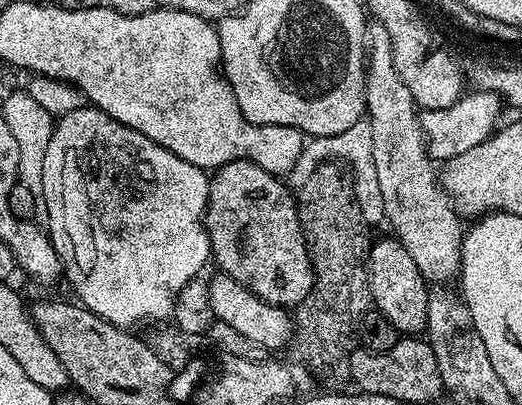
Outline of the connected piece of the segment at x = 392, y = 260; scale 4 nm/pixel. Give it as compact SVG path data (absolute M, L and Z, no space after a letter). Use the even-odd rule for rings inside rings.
M396 238L375 239L370 245L366 269L370 275L370 299L373 307L396 326L399 334L418 334L426 327L428 318L428 298L430 288L427 280L420 274L416 262L412 262L408 250Z

